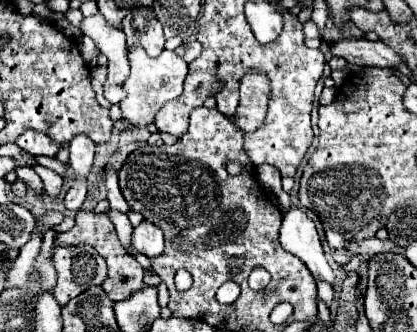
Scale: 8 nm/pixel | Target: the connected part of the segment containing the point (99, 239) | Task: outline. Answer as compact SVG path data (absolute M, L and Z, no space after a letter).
M78 210L76 214L76 224L72 230L68 232L62 232L62 234L56 234L56 244L58 246L66 246L66 248L74 248L74 246L80 246L80 244L90 244L104 260L106 260L106 266L108 266L108 278L100 284L100 288L106 292L106 296L112 300L112 302L118 302L118 300L124 300L126 296L130 296L130 292L136 292L138 288L144 286L142 282L142 274L144 274L144 268L140 266L140 262L130 256L124 246L120 244L118 236L116 236L116 230L114 230L114 224L110 220L110 216L106 212L102 214L96 214L94 210Z

